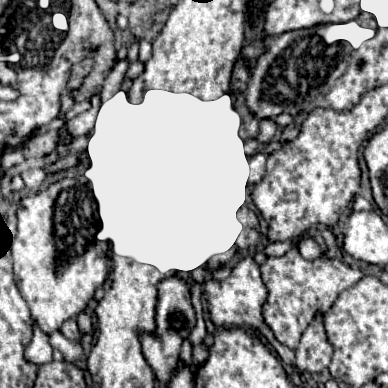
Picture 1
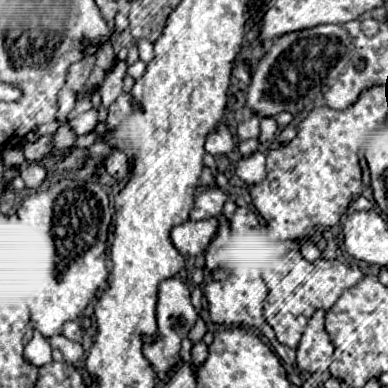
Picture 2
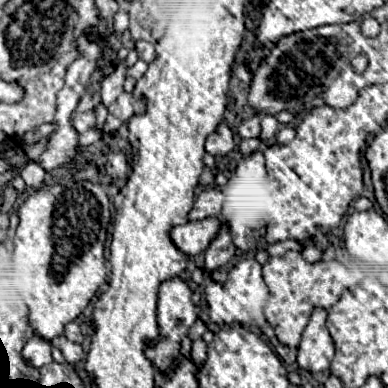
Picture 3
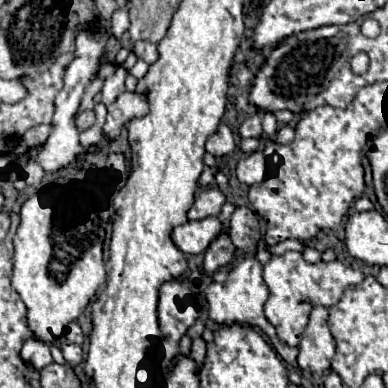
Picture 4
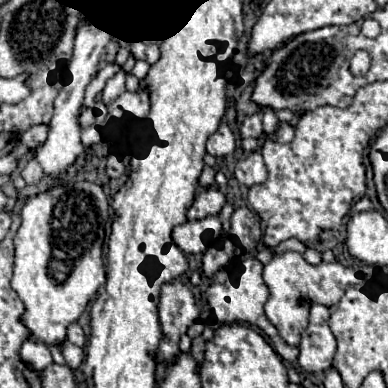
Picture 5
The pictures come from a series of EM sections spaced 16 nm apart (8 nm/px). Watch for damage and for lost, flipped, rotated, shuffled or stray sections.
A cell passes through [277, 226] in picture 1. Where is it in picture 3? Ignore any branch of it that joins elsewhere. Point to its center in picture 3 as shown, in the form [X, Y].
[310, 183]

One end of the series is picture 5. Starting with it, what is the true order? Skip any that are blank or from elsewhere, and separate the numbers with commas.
5, 4, 3, 2, 1

